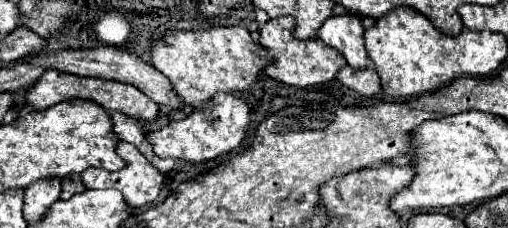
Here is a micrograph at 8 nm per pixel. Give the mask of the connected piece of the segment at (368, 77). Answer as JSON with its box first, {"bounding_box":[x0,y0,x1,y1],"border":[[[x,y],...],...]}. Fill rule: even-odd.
{"bounding_box":[335,67,381,97],"border":[[[343,67],[337,71],[335,75],[345,87],[353,89],[355,93],[359,95],[365,95],[365,97],[371,97],[371,95],[377,95],[381,91],[381,85],[379,85],[379,75],[373,67],[367,67],[367,69],[351,69],[351,67]]]}

